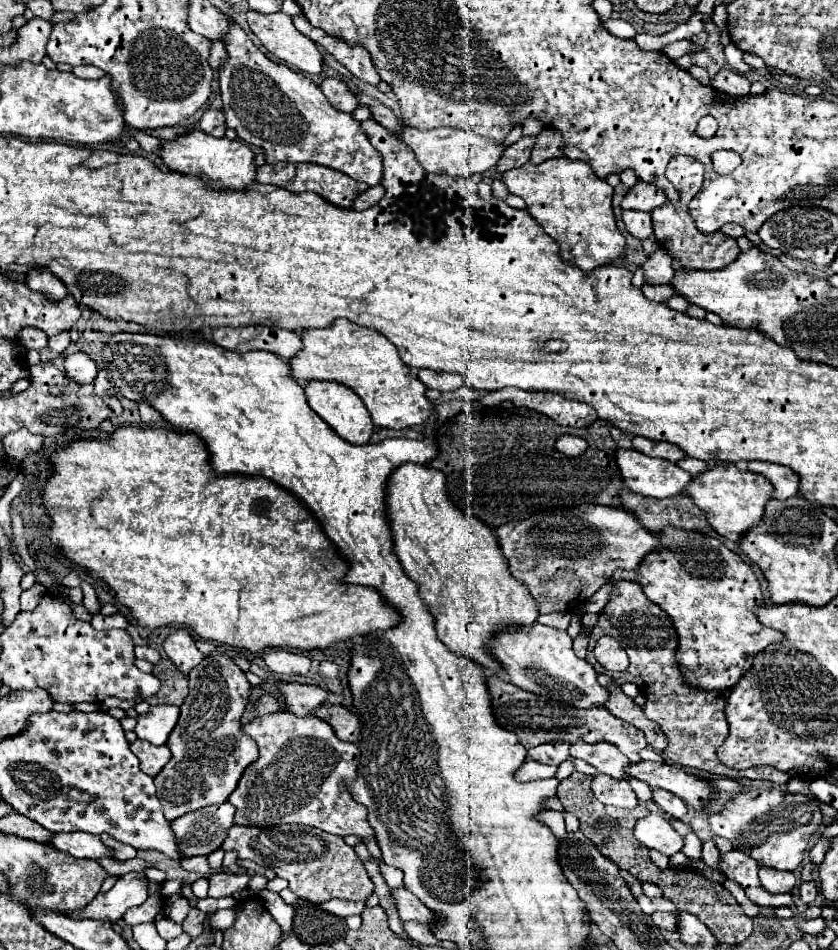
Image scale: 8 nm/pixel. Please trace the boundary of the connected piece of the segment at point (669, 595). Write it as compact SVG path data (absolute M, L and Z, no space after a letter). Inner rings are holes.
M665 529L665 533L657 535L661 539L661 551L651 553L645 559L645 565L635 571L615 571L611 581L617 583L621 579L637 581L645 595L655 601L661 609L669 613L673 619L673 625L679 633L679 651L677 651L677 663L681 665L685 679L691 681L693 687L705 689L705 691L725 691L737 685L737 681L751 669L751 659L767 649L773 643L783 641L783 633L769 629L759 623L755 609L763 605L763 591L761 583L757 581L753 569L749 563L741 559L741 555L733 553L729 547L725 547L717 537L711 537L707 533L697 531L685 531L685 529Z

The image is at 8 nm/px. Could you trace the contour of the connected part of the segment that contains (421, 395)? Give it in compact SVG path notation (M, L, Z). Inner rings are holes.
M337 319L325 329L305 329L303 333L303 353L297 353L289 361L291 375L301 381L337 381L353 387L355 393L367 405L371 419L379 427L405 429L411 425L421 425L429 419L435 403L425 395L427 387L419 381L411 367L407 367L397 347L377 329L359 327L347 319Z

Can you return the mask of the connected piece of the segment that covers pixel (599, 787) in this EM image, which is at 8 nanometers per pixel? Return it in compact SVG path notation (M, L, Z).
M597 775L593 777L593 795L605 803L605 805L613 805L613 807L625 807L625 809L633 809L637 807L639 799L633 793L633 789L629 787L629 781L621 781L621 779L613 779L609 775Z

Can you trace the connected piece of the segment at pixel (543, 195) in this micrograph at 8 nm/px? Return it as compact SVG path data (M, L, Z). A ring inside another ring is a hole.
M561 157L539 165L525 163L523 167L503 173L507 189L525 199L529 215L555 239L567 261L573 261L585 273L609 265L627 251L625 237L617 229L613 213L613 187L605 179L597 179L587 163Z

